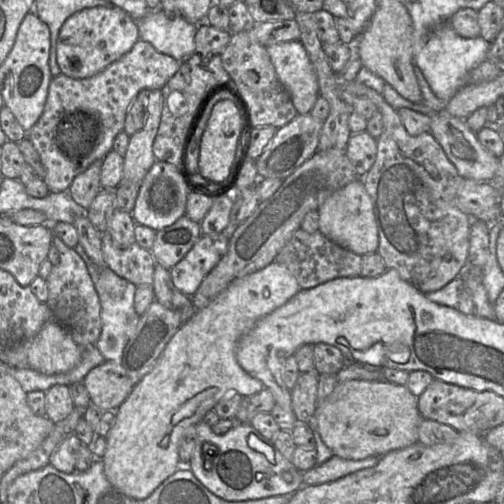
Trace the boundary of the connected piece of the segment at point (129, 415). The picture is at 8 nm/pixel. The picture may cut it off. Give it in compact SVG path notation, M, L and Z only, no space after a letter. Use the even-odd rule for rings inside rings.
M271 262L263 269L238 278L219 293L208 306L195 311L170 339L154 367L135 385L126 400L115 410L114 423L106 438L106 450L100 458L110 484L124 495L143 500L168 477L179 463L179 441L183 431L203 420L219 400L230 393L251 396L260 392L263 383L249 375L236 360L236 347L240 338L264 316L288 302L301 287L282 263Z

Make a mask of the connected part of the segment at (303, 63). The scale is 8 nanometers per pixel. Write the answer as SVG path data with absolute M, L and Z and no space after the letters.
M301 41L266 47L278 79L289 92L298 114L310 113L319 95L316 70Z

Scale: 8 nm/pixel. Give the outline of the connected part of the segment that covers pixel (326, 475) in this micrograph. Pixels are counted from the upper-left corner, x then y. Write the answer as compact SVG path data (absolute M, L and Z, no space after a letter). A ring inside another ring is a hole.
M333 455L330 459L303 472L304 485L317 485L335 481L350 473L375 466L382 456L371 456L361 460L348 460Z

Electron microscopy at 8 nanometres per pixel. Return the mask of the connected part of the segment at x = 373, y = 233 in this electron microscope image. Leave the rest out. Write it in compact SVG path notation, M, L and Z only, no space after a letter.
M361 178L334 191L319 207L319 231L328 239L360 256L378 250L379 232L373 203Z

